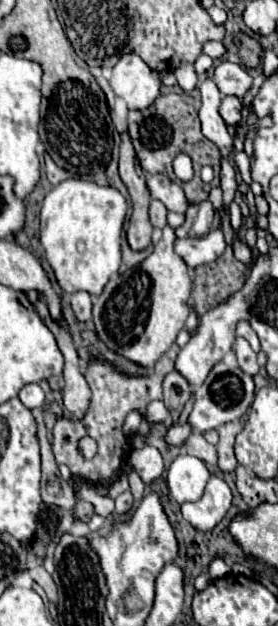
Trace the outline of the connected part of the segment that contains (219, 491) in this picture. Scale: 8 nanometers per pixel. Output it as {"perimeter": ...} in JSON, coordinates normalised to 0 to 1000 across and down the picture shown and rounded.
{"perimeter":[[[755,760],[734,792],[705,802],[655,805],[655,824],[705,847],[763,847],[820,818],[835,805],[835,783],[791,760]]]}

